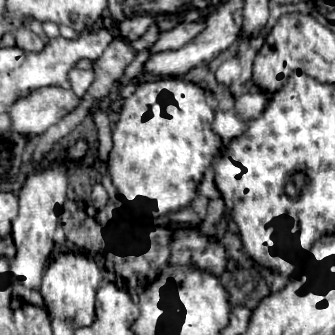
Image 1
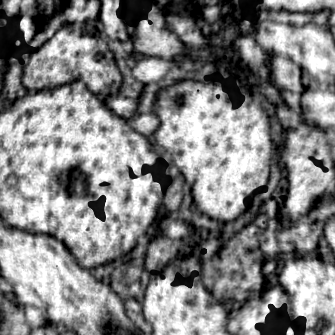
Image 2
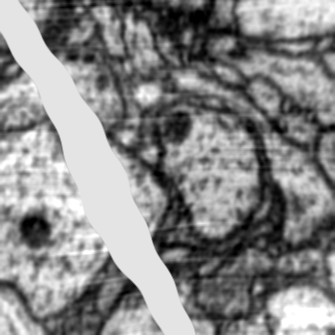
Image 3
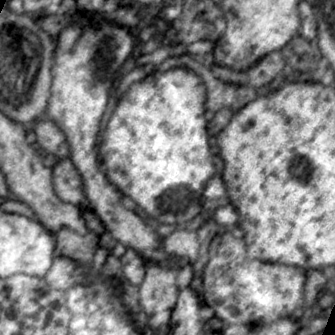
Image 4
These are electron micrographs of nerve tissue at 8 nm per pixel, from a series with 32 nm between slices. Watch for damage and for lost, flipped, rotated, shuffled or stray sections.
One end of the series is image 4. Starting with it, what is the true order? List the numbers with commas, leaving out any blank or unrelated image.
4, 3, 2, 1

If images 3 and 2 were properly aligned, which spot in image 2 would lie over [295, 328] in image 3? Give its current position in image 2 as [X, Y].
[313, 300]

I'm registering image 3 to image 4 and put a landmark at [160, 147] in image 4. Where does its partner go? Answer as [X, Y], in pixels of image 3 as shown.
[212, 162]

